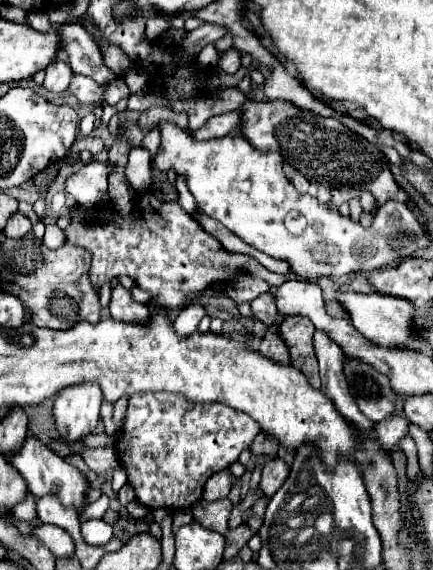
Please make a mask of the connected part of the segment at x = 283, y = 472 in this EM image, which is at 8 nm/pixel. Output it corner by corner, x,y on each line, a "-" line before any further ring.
280,457
266,461
266,465
262,469
262,481
260,481
260,489
264,491
266,497
272,497
280,489
280,485
288,477
288,469
290,467

